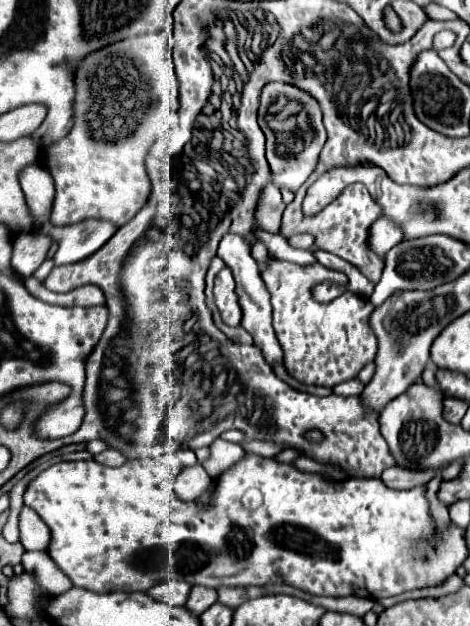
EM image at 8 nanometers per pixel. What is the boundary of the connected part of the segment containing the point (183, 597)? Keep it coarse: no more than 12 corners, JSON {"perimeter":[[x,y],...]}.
{"perimeter":[[163,581],[147,595],[167,605],[185,605],[191,585]]}

